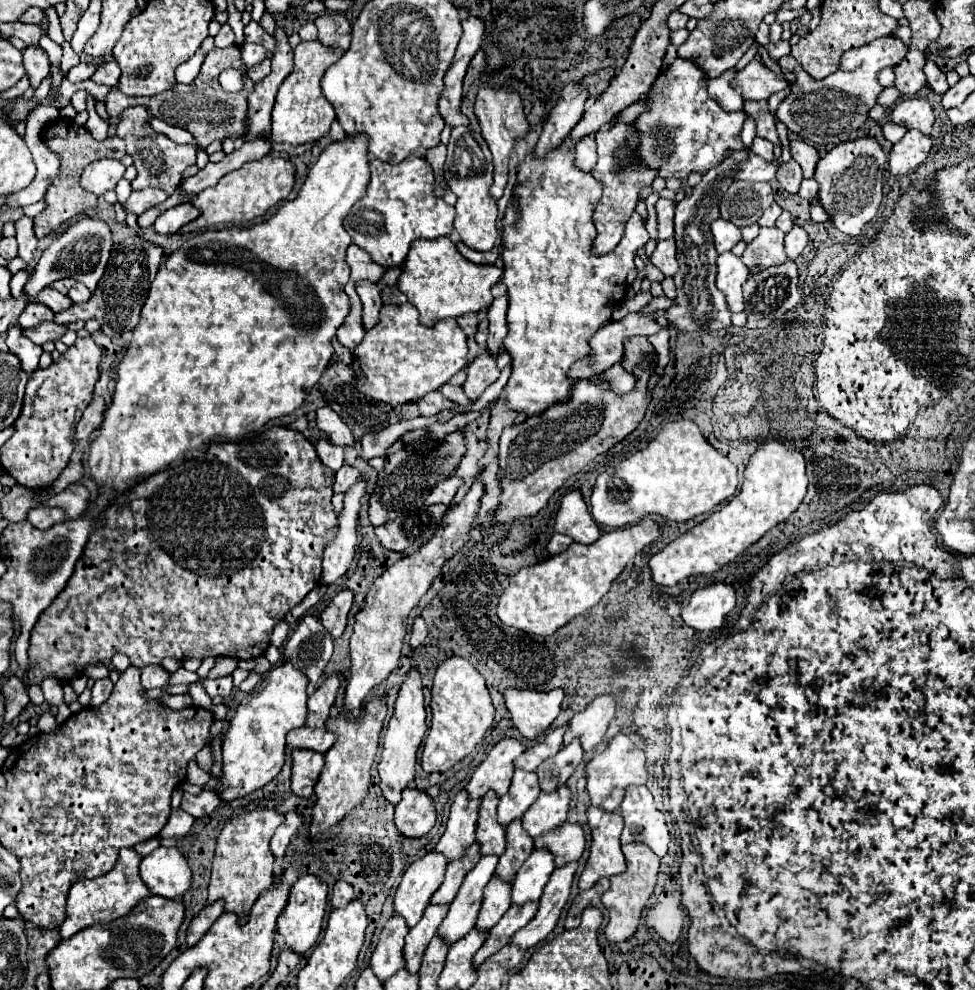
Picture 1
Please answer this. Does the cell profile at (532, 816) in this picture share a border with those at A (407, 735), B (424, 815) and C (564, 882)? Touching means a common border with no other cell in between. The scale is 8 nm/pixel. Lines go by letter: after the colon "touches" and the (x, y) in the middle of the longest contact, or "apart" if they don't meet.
A: apart
B: apart
C: apart

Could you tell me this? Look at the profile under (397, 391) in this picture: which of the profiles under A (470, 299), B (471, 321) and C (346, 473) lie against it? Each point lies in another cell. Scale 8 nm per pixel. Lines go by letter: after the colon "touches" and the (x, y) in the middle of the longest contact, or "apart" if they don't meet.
A: touches (427, 325)
B: touches (461, 328)
C: apart

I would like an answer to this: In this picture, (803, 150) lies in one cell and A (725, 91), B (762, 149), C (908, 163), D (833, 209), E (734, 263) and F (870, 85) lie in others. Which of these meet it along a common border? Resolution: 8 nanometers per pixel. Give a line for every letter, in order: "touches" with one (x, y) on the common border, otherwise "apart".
A: apart
B: apart
C: apart
D: touches (815, 167)
E: apart
F: touches (806, 142)

